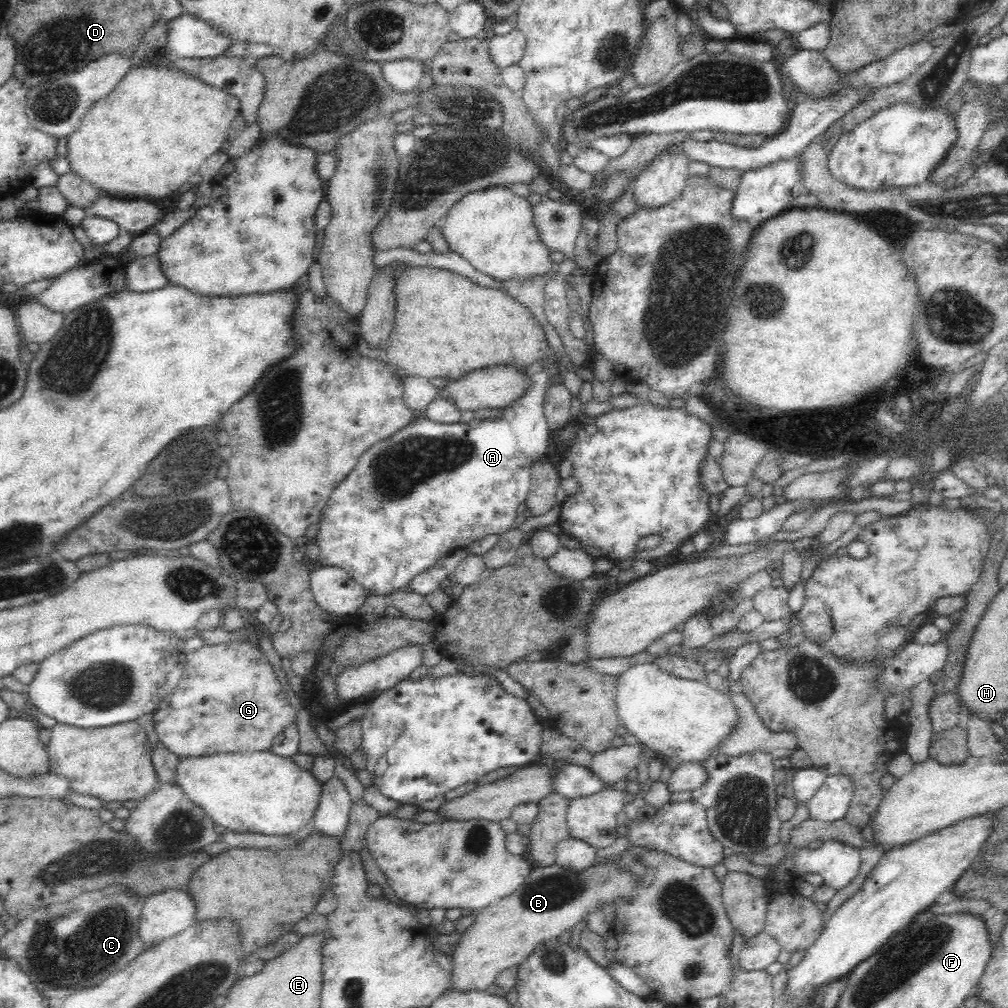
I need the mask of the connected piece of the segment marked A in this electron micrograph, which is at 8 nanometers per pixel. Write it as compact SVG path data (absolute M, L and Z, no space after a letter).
M548 354L544 368L533 367L531 372L531 378L533 379L526 396L520 402L516 402L514 406L504 408L503 415L499 417L482 420L474 418L470 422L458 421L455 423L438 422L430 420L428 417L416 417L408 426L398 430L396 434L374 443L374 446L371 446L364 454L361 454L356 463L356 468L350 472L350 476L344 482L338 484L338 488L332 492L330 500L322 509L319 520L320 532L318 532L316 540L313 541L313 544L318 549L316 564L342 568L356 582L359 582L370 595L376 594L389 597L394 591L407 589L414 577L434 566L438 559L454 552L456 548L466 548L466 546L483 539L487 535L502 535L513 529L516 510L518 510L520 504L525 502L530 490L530 467L546 452L546 446L548 446L550 429L542 408L546 388L552 384L552 374L558 373L558 365L556 365L554 357Z

